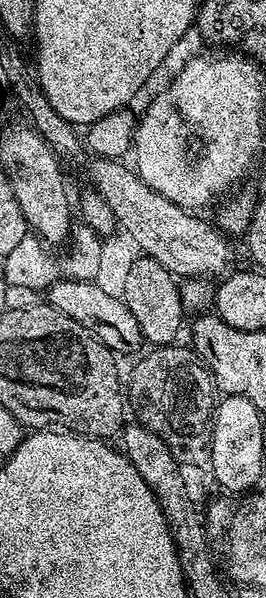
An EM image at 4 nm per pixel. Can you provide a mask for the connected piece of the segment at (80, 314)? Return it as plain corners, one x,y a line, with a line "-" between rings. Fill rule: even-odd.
66,279
58,281
46,290
47,305
70,316
70,320
82,324
82,328
89,330
113,354
117,356
132,354
144,342
142,332
138,328
138,320
134,320
130,308
126,308
123,297
116,295
115,298
110,291
103,290
99,284
100,282
96,280

